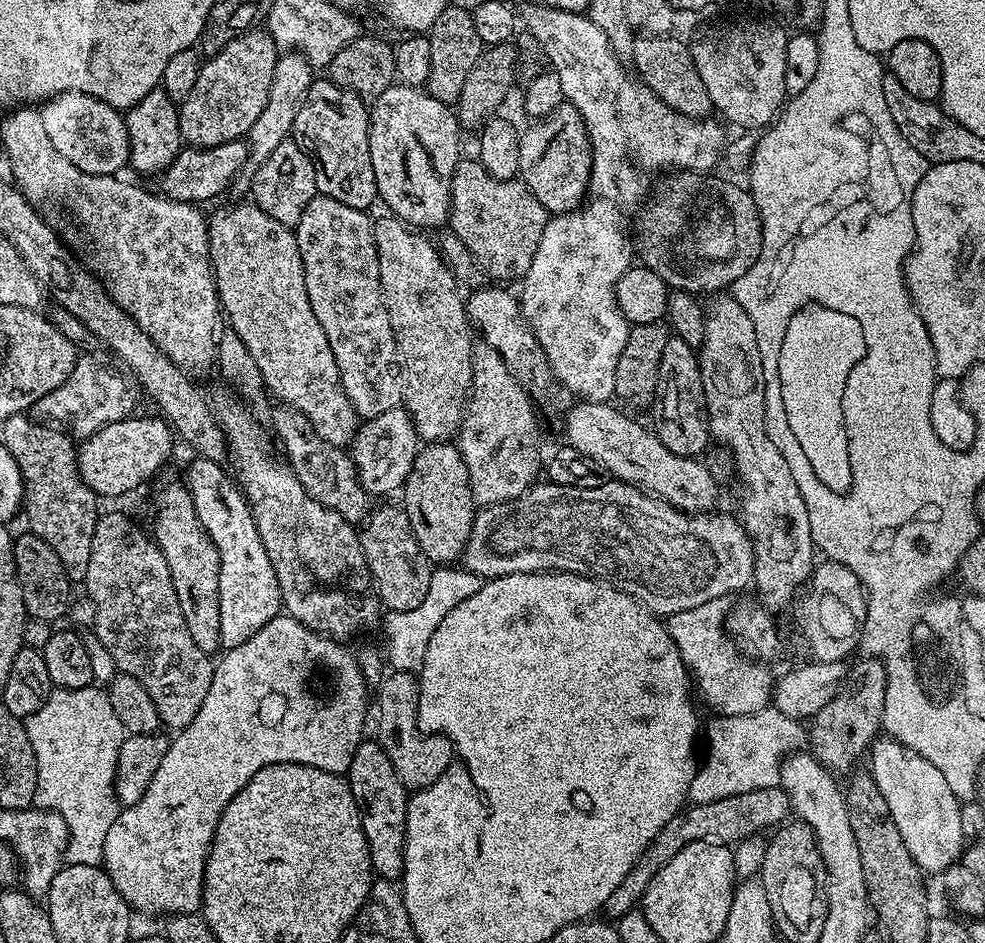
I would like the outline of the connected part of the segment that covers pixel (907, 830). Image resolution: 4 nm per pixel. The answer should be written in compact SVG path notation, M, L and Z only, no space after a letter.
M873 740L870 745L871 756L872 777L878 790L882 790L882 798L886 798L886 806L890 806L890 818L894 818L898 834L902 834L902 842L906 842L910 858L914 858L925 874L943 874L966 847L960 817L961 801L957 800L954 790L946 786L946 778L942 778L942 773L931 762L926 762L922 754L902 746L896 740Z

